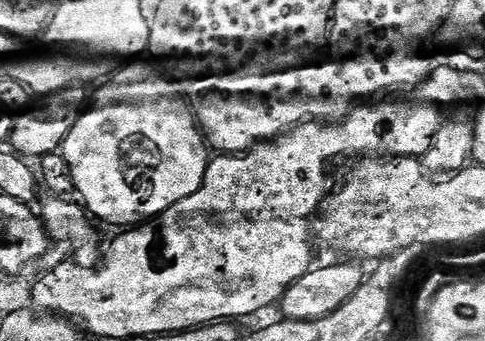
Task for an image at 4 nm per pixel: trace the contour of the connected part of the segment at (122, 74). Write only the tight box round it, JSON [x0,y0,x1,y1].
[61,62,210,228]

